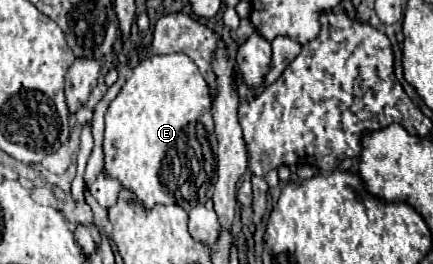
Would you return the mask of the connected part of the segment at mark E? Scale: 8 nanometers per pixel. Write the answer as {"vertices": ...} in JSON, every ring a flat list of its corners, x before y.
{"vertices":[[184,53,144,59,106,111,106,175,132,191,146,211,156,205,180,205,184,211,204,205,216,183,216,135,210,109,208,85,192,59]]}

